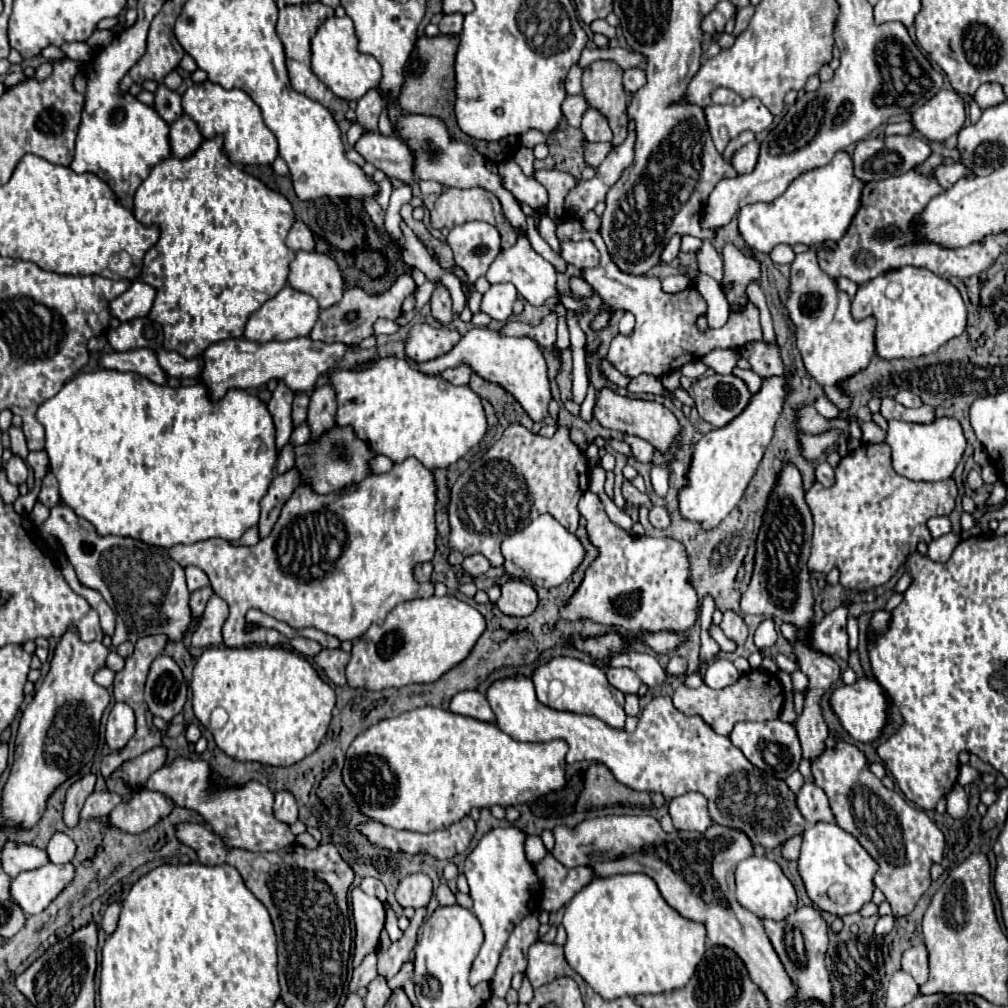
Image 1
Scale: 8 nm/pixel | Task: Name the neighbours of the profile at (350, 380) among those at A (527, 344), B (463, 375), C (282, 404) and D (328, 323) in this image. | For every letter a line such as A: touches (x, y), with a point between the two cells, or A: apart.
A: touches (424, 372)
B: touches (451, 382)
C: apart
D: apart

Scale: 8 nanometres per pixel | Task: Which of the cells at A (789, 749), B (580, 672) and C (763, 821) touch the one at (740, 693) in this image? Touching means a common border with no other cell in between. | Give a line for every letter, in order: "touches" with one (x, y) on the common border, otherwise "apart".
A: touches (752, 720)
B: apart
C: touches (699, 716)

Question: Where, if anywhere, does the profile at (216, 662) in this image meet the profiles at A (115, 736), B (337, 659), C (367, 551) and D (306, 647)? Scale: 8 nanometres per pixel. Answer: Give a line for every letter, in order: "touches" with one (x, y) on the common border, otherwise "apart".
A: apart
B: touches (329, 682)
C: touches (249, 645)
D: touches (299, 653)

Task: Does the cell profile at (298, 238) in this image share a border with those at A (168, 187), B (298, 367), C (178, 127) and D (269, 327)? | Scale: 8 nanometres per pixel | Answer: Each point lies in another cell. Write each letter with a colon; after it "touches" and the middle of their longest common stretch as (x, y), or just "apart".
A: touches (286, 236)
B: apart
C: apart
D: apart

